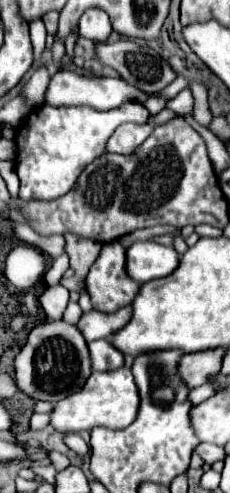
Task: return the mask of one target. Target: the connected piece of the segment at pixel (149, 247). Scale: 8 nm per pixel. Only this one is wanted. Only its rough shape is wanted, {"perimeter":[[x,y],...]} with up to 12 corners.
{"perimeter":[[153,240],[127,248],[127,272],[141,284],[179,266],[173,246]]}

